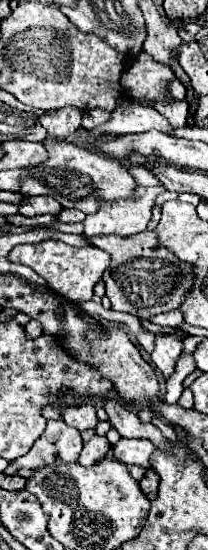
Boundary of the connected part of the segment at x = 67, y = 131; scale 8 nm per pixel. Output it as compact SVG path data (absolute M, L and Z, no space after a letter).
M66 106L62 110L46 110L42 116L38 116L38 120L50 132L52 138L66 138L74 134L76 128L80 128L82 112L78 108Z

